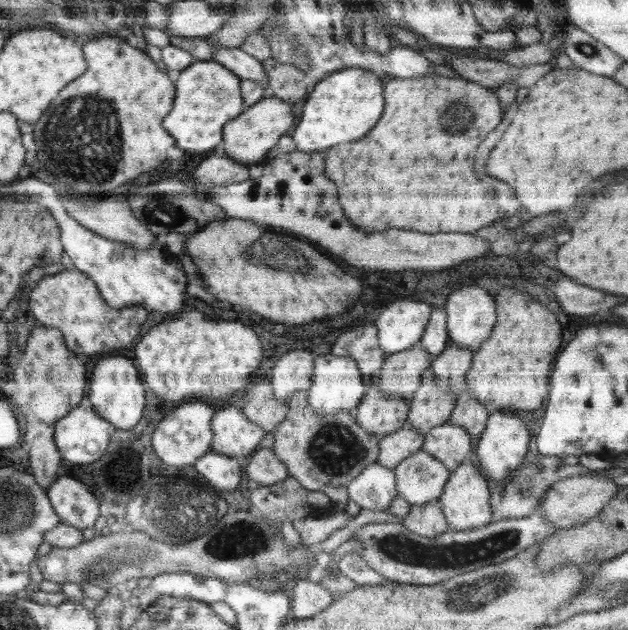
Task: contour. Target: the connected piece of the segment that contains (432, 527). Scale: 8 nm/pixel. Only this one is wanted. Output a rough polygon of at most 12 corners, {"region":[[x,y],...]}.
{"region":[[438,503],[411,506],[409,532],[436,538],[449,531]]}

